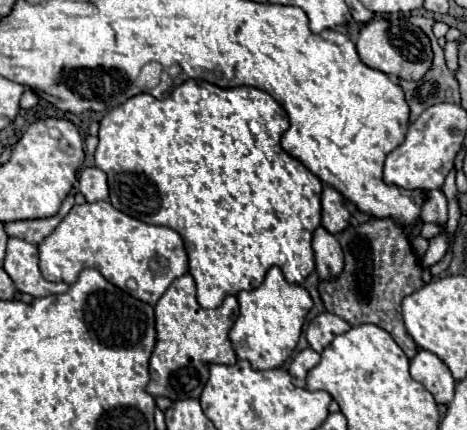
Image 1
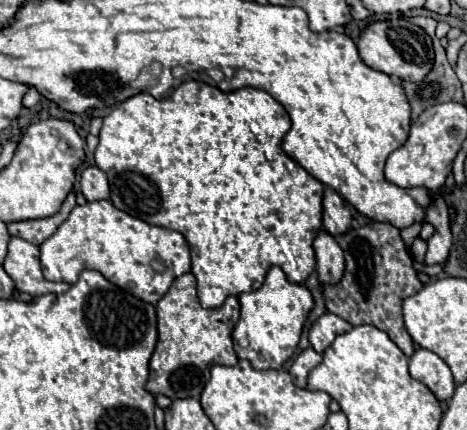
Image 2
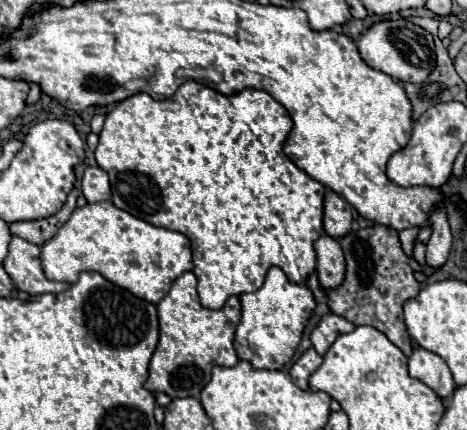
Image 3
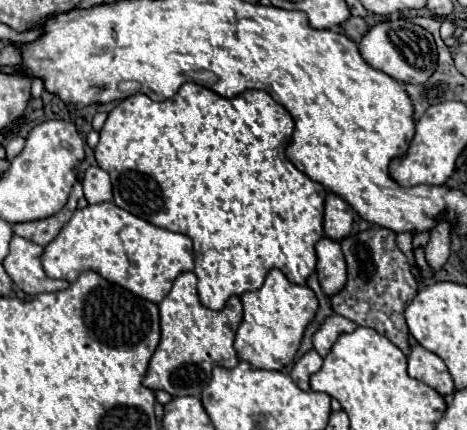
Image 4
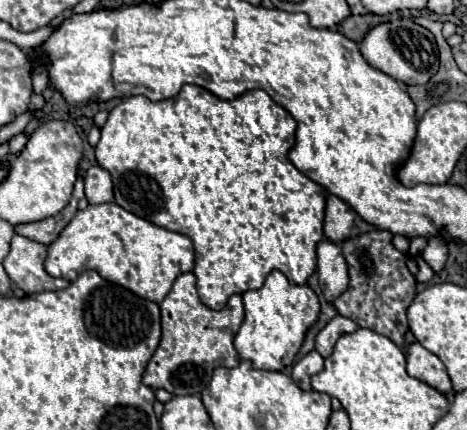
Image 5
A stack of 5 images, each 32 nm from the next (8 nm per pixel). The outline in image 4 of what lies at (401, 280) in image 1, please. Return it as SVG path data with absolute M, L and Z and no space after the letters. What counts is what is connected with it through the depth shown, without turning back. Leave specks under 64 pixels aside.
M370 228L356 236L348 236L340 242L348 264L348 284L330 302L336 314L356 322L358 326L374 328L394 342L404 354L410 352L408 346L408 326L404 318L404 308L412 302L418 292L418 282L410 272L406 256L398 250L394 242L396 234L386 228Z

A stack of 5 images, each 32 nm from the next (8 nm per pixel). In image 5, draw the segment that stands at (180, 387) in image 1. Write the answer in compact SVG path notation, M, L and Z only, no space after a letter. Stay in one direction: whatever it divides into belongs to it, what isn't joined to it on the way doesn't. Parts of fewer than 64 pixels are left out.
M192 272L180 274L160 304L162 310L162 340L150 358L142 382L150 388L164 388L170 394L200 394L212 372L220 366L234 368L240 364L240 356L232 344L242 320L244 302L242 296L232 296L224 310L210 310L204 306L196 292L196 276Z

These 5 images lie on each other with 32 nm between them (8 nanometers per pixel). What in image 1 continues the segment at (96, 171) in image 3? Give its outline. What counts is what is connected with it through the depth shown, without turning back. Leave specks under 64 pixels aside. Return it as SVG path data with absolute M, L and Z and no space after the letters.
M84 168L80 174L80 192L88 202L108 200L106 174L100 168Z

